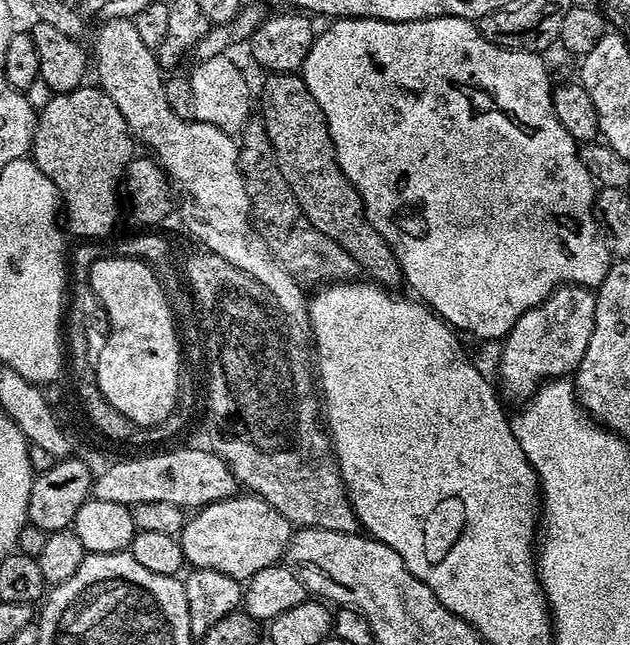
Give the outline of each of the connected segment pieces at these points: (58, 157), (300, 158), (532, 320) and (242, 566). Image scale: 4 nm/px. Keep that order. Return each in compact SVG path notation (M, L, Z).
M81 86L78 88L75 88L72 92L58 92L55 93L51 97L52 101L49 102L48 105L45 106L44 109L39 109L38 115L36 117L36 130L32 133L32 147L30 149L30 159L33 164L37 164L39 168L42 170L42 174L46 174L46 178L50 178L50 182L53 184L54 187L56 187L56 191L58 193L59 199L62 201L62 208L64 211L64 208L66 211L68 211L68 228L70 231L73 232L76 236L82 236L78 238L102 238L98 236L108 236L112 232L112 227L116 224L116 192L117 196L118 193L121 191L122 188L122 181L124 178L124 172L128 168L128 164L134 159L134 151L132 152L132 144L134 145L134 137L131 132L128 131L128 123L126 122L126 118L122 118L122 114L118 110L118 106L114 106L114 102L112 99L107 96L103 90L103 88L99 86L93 86L93 88L88 88L89 86Z
M282 72L269 75L267 79L260 96L259 119L264 125L264 133L270 138L278 170L282 170L282 178L286 178L290 190L294 190L302 214L306 214L308 221L326 234L326 238L346 250L371 283L379 284L385 290L399 289L396 287L402 284L400 264L388 243L368 221L358 190L340 169L336 147L318 102L314 102L299 75Z
M560 286L552 295L547 296L536 308L531 308L508 331L506 339L500 349L498 365L499 387L517 396L520 402L527 401L536 395L540 385L550 380L568 378L575 373L577 366L582 362L582 354L586 354L586 346L590 346L590 334L594 330L594 310L596 309L596 294L593 289L579 286Z
M237 494L227 500L219 500L216 504L205 504L195 514L189 515L178 533L178 539L185 561L192 568L218 570L222 574L230 574L230 578L247 582L251 576L258 574L258 570L266 570L283 557L293 531L293 524L259 495Z

